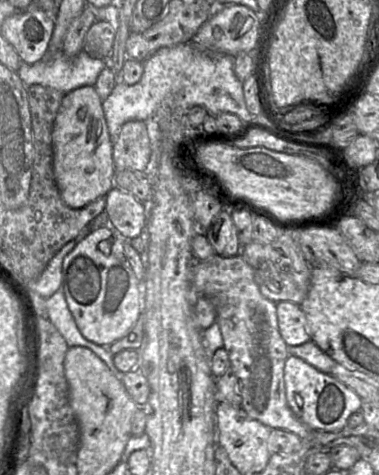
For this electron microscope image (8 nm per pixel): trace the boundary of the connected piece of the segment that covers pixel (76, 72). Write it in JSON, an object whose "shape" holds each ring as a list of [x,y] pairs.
{"shape":[[[60,50],[49,51],[46,58],[34,64],[22,62],[17,74],[26,87],[39,84],[67,94],[82,86],[95,86],[105,67],[103,59],[93,58],[84,50],[73,58]]]}

